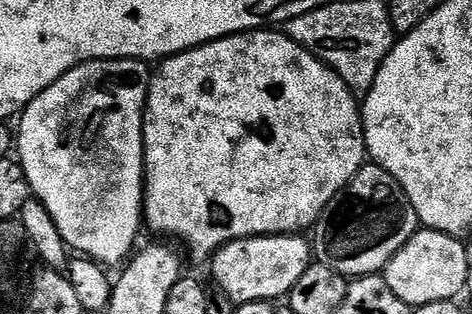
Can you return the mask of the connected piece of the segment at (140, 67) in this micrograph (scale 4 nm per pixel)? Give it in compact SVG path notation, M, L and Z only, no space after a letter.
M137 58L82 62L37 94L17 119L16 158L22 164L31 195L48 208L48 216L60 228L60 236L71 251L93 258L106 268L117 267L131 257L138 229L141 231L144 226L142 191L146 162L142 117L152 77L151 67L146 66L149 65Z

